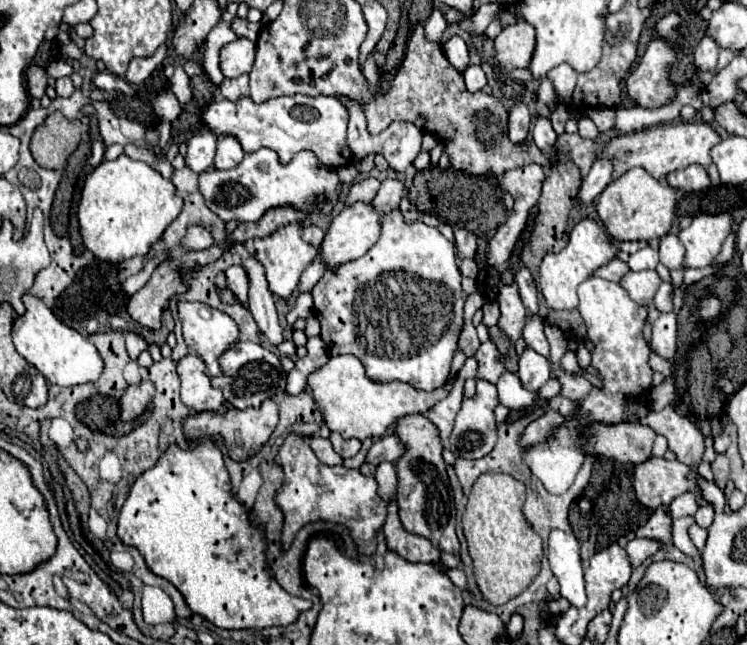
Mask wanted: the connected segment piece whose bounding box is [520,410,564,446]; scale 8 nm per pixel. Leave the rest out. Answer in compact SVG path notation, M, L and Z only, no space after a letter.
M548 410L544 416L540 416L538 420L530 422L530 424L524 428L524 432L520 434L520 446L532 446L534 442L542 442L542 438L546 438L546 434L548 434L554 426L562 424L562 420L564 420L564 418L562 418L558 412Z

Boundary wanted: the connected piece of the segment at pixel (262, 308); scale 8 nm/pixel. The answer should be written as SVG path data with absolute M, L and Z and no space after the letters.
M234 242L230 246L230 250L240 256L242 266L244 266L244 270L248 274L248 280L250 280L248 310L252 312L252 316L254 316L258 328L262 330L262 334L274 346L280 344L284 338L282 338L282 330L280 330L280 324L278 324L278 316L276 316L276 306L274 306L274 300L272 300L272 292L268 290L264 266L254 258L254 254L242 242Z

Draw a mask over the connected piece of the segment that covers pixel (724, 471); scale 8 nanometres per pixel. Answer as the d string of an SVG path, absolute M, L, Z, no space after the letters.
M718 454L716 460L712 462L712 472L714 472L714 482L724 488L728 482L728 458L724 454Z

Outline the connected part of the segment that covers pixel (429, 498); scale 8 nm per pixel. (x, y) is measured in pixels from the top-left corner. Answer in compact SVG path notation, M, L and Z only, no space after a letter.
M410 414L396 424L396 436L406 448L406 452L394 462L398 470L396 502L400 508L398 514L404 530L430 540L434 546L442 546L442 550L446 552L458 554L460 544L454 532L456 508L446 474L446 464L442 460L442 438L438 434L438 428L430 422L426 414Z

